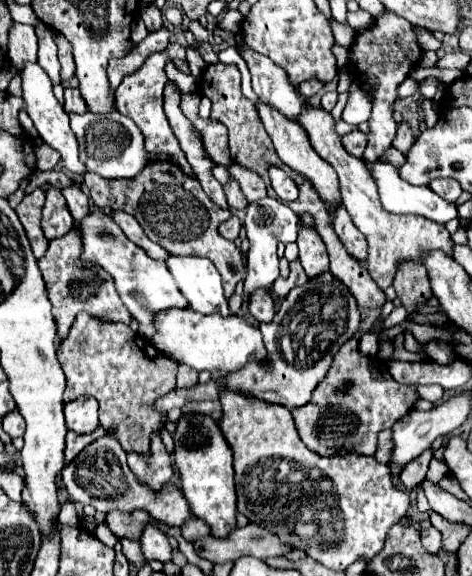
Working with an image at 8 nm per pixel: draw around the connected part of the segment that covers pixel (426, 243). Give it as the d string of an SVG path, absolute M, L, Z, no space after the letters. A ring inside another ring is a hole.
M299 92L301 100L303 100L303 110L297 116L297 122L303 126L303 130L309 136L309 142L313 146L313 150L333 166L333 170L339 176L339 192L341 192L341 202L347 208L353 224L365 234L367 242L369 242L369 252L367 252L367 260L365 266L371 274L371 278L377 282L379 288L389 288L395 276L395 266L403 260L415 260L419 262L419 252L421 250L445 250L447 254L451 254L453 248L453 240L449 236L449 232L445 230L443 224L435 224L427 218L415 216L415 214L407 214L407 216L399 216L399 214L391 214L387 210L383 210L379 196L377 196L377 184L373 182L373 178L369 176L365 162L359 158L351 158L343 144L341 144L341 136L335 132L335 124L337 120L319 108L309 106L307 98Z

